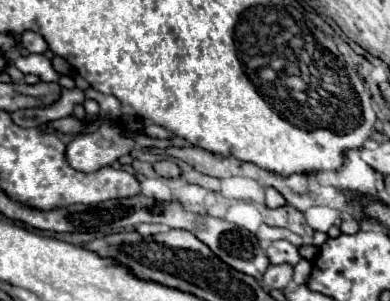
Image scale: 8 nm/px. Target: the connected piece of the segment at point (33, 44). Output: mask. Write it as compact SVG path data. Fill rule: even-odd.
M24 32L22 38L20 38L20 44L22 44L28 52L38 52L38 54L42 54L42 52L48 48L46 40L44 40L38 32Z

